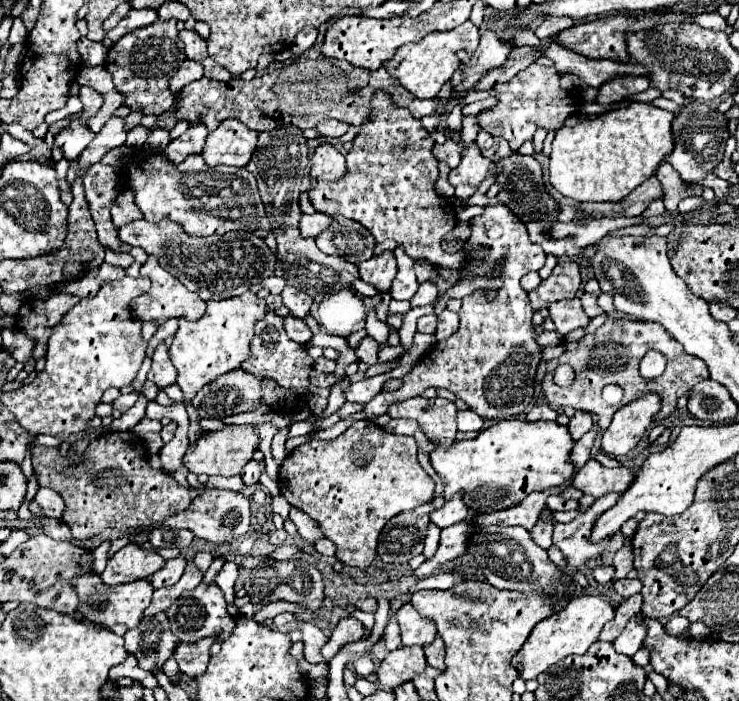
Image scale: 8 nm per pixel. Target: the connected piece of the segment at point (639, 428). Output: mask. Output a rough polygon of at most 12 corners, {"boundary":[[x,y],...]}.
{"boundary":[[656,394],[622,406],[602,452],[628,454],[660,410]]}

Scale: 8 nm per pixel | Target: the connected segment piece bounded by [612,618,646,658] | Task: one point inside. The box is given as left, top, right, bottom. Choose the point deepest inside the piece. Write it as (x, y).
(628, 643)

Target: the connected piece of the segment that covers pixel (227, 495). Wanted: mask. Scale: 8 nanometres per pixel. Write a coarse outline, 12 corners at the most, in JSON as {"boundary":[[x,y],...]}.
{"boundary":[[206,490],[164,520],[196,538],[232,542],[250,530],[240,492]]}

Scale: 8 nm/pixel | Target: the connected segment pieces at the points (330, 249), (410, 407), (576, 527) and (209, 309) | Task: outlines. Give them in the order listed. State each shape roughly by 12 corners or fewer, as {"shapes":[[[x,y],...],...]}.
{"shapes":[[[342,220],[318,236],[322,252],[350,264],[372,258],[372,234]],[[422,396],[390,404],[390,418],[412,418],[436,444],[452,444],[456,406]],[[620,494],[598,498],[566,524],[554,524],[552,542],[562,548],[566,578],[604,552],[610,538],[590,544],[596,518]],[[252,292],[178,320],[170,346],[188,400],[250,356],[268,312]]]}

